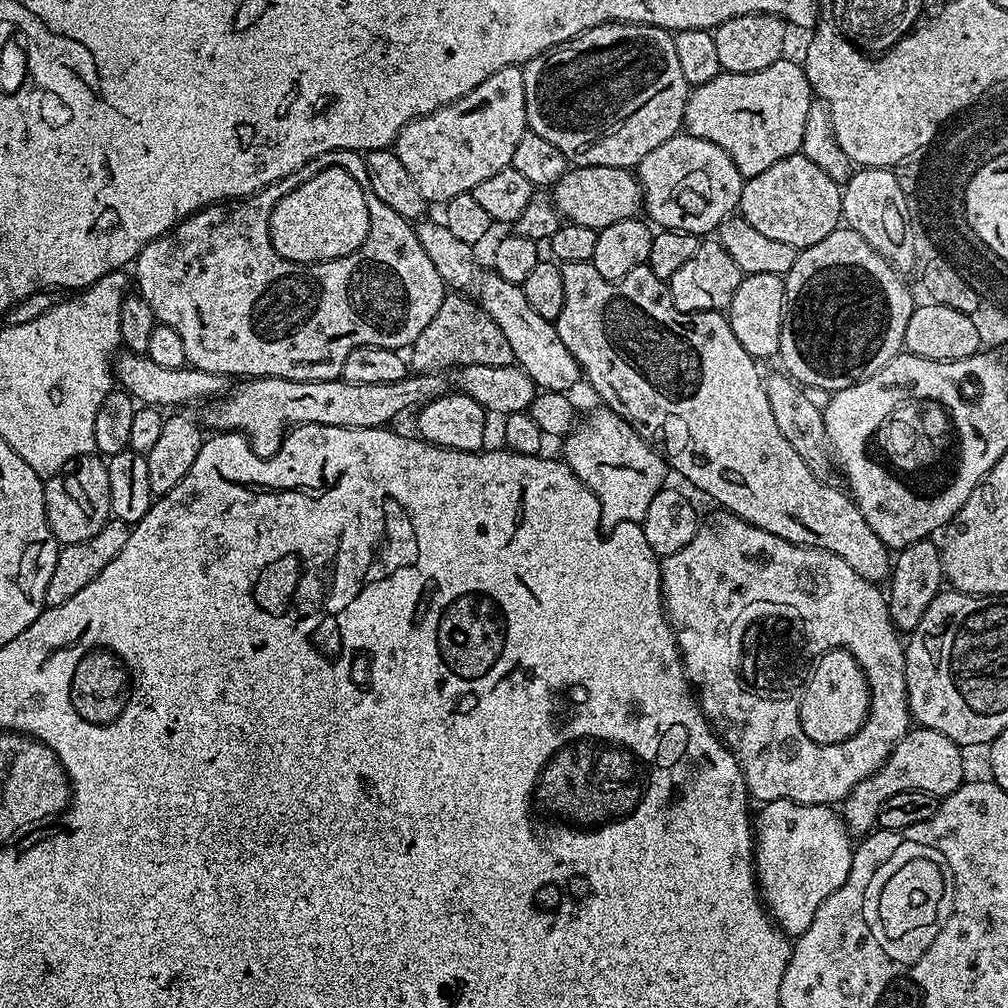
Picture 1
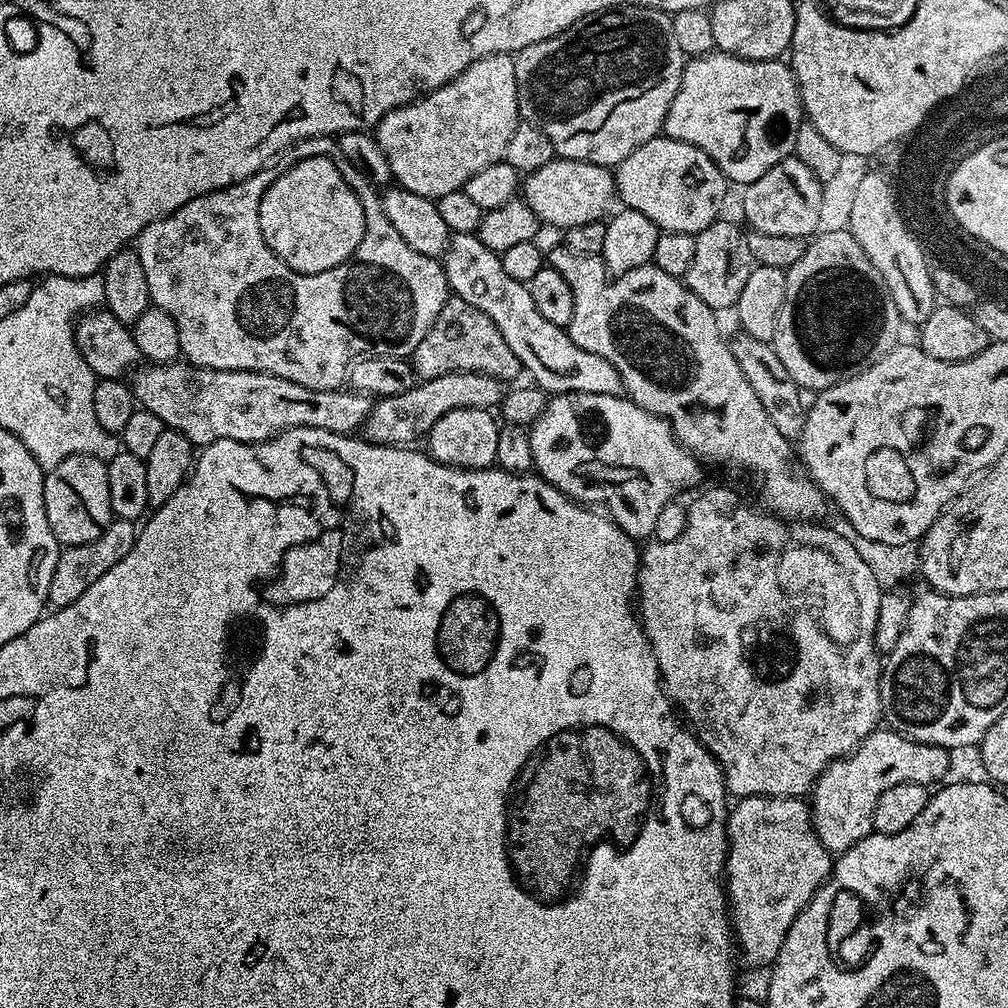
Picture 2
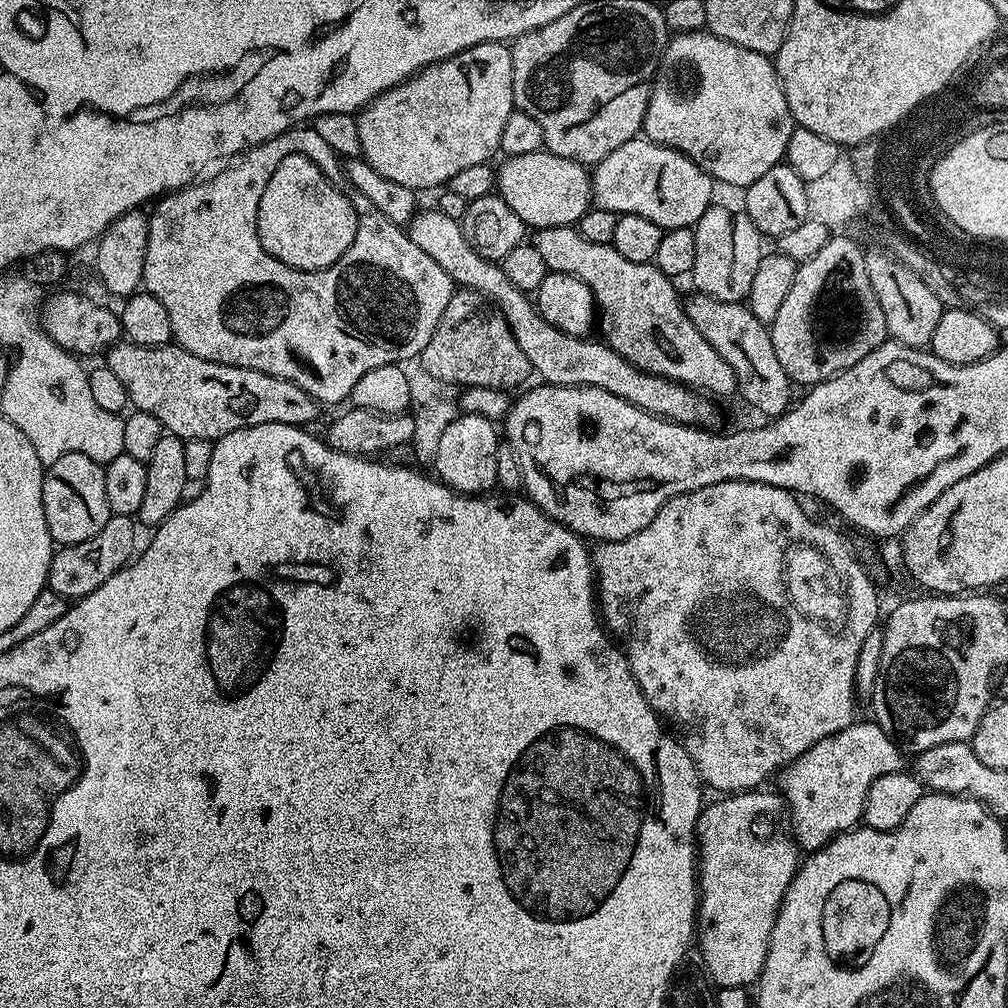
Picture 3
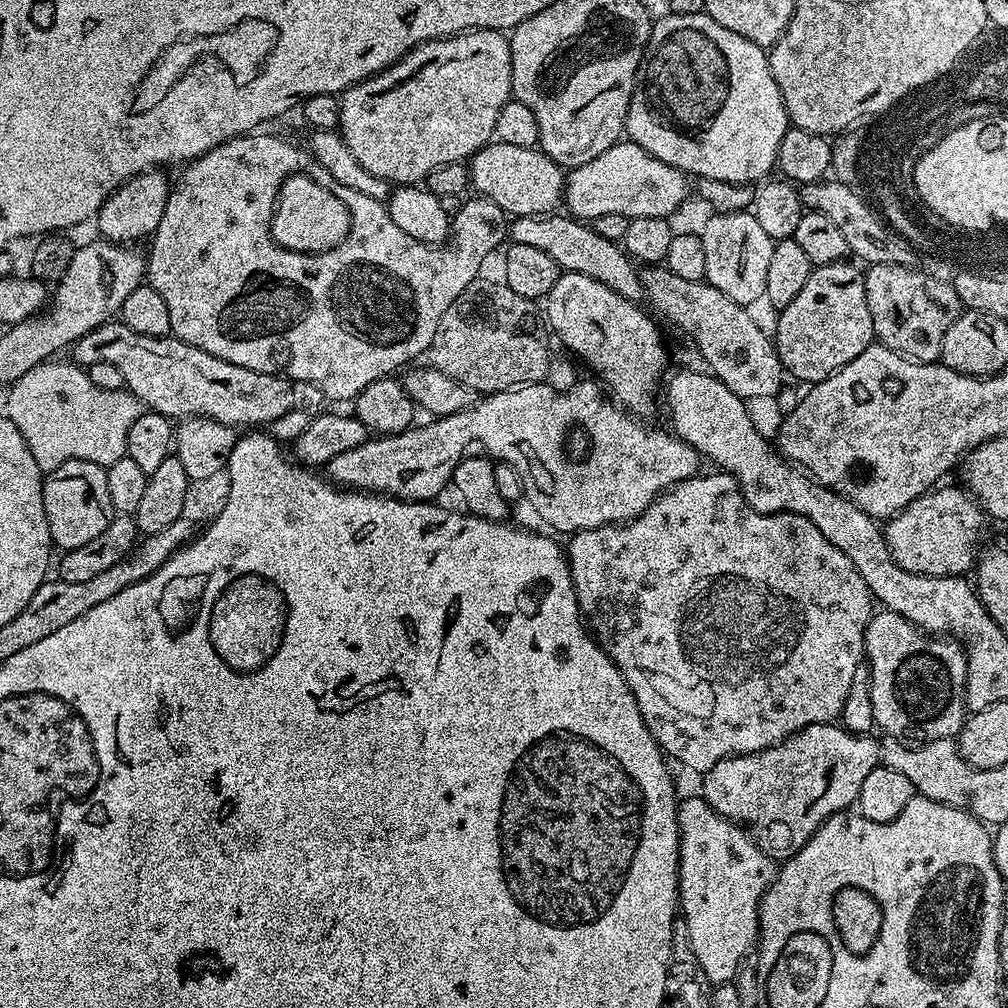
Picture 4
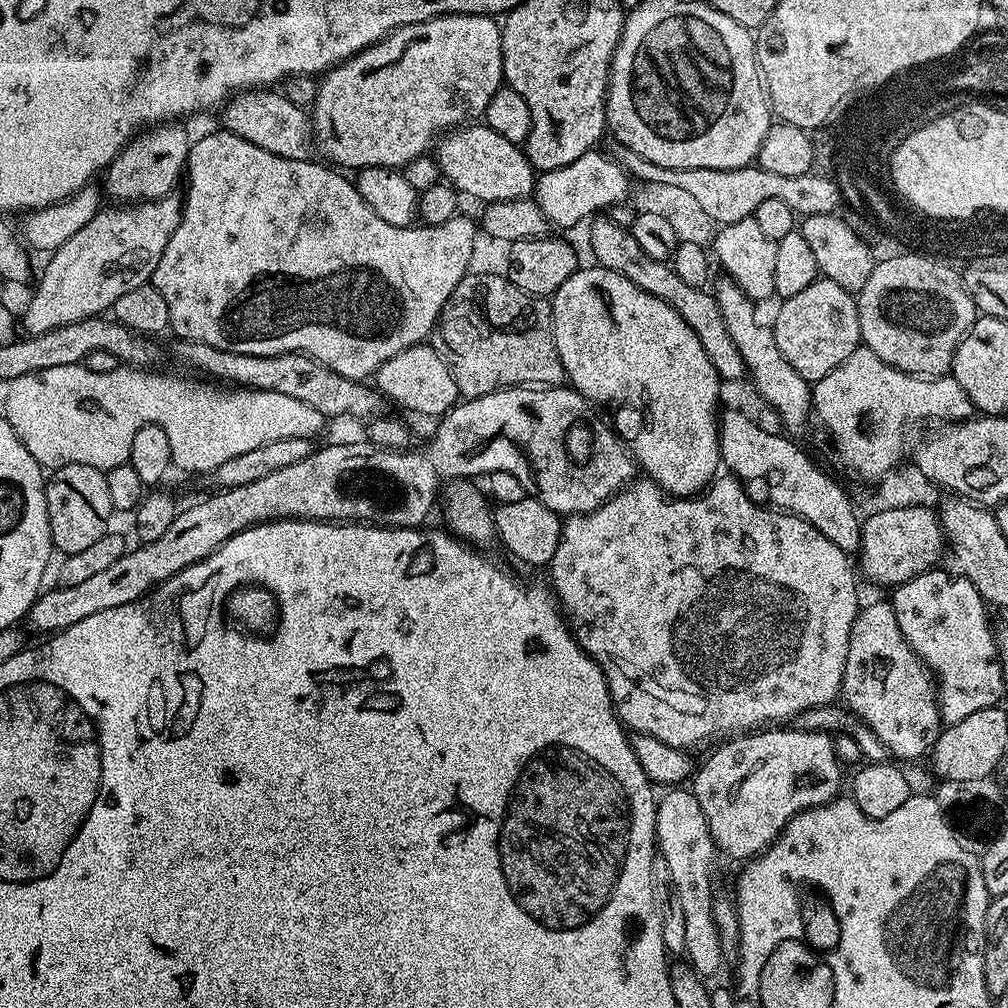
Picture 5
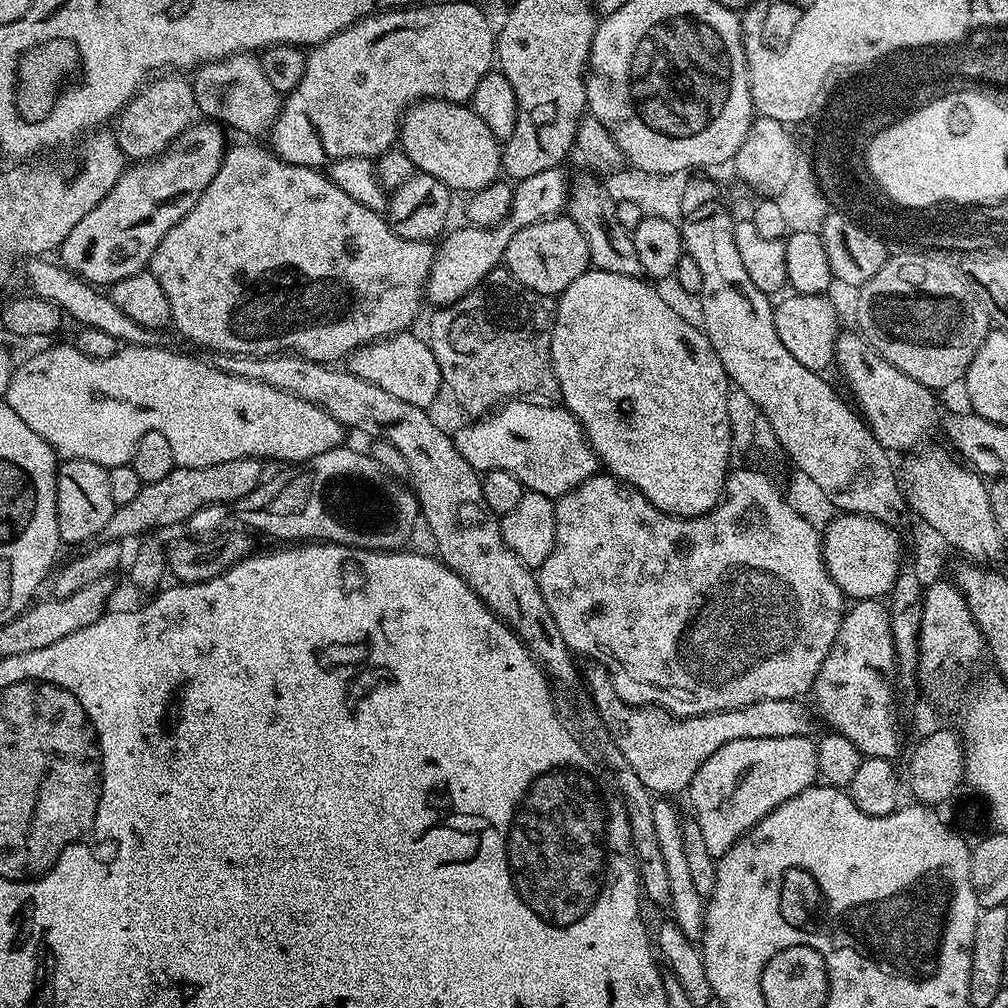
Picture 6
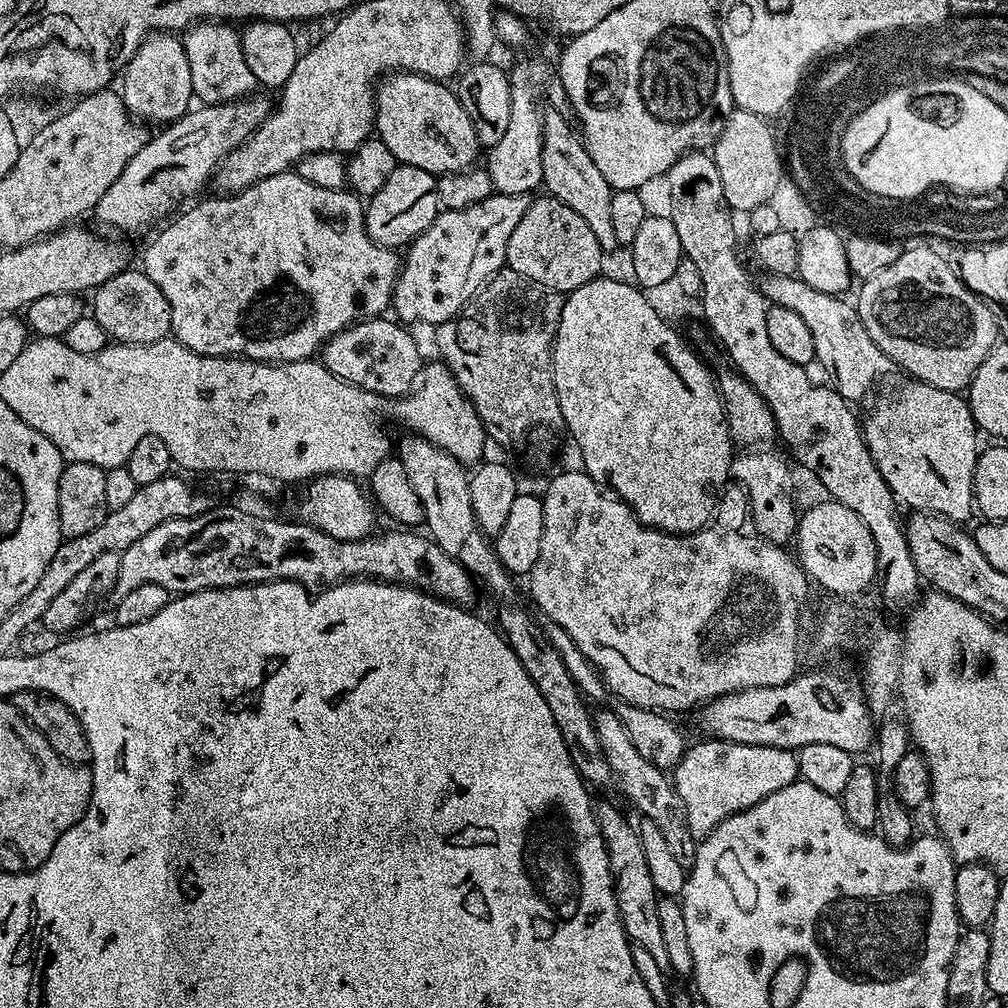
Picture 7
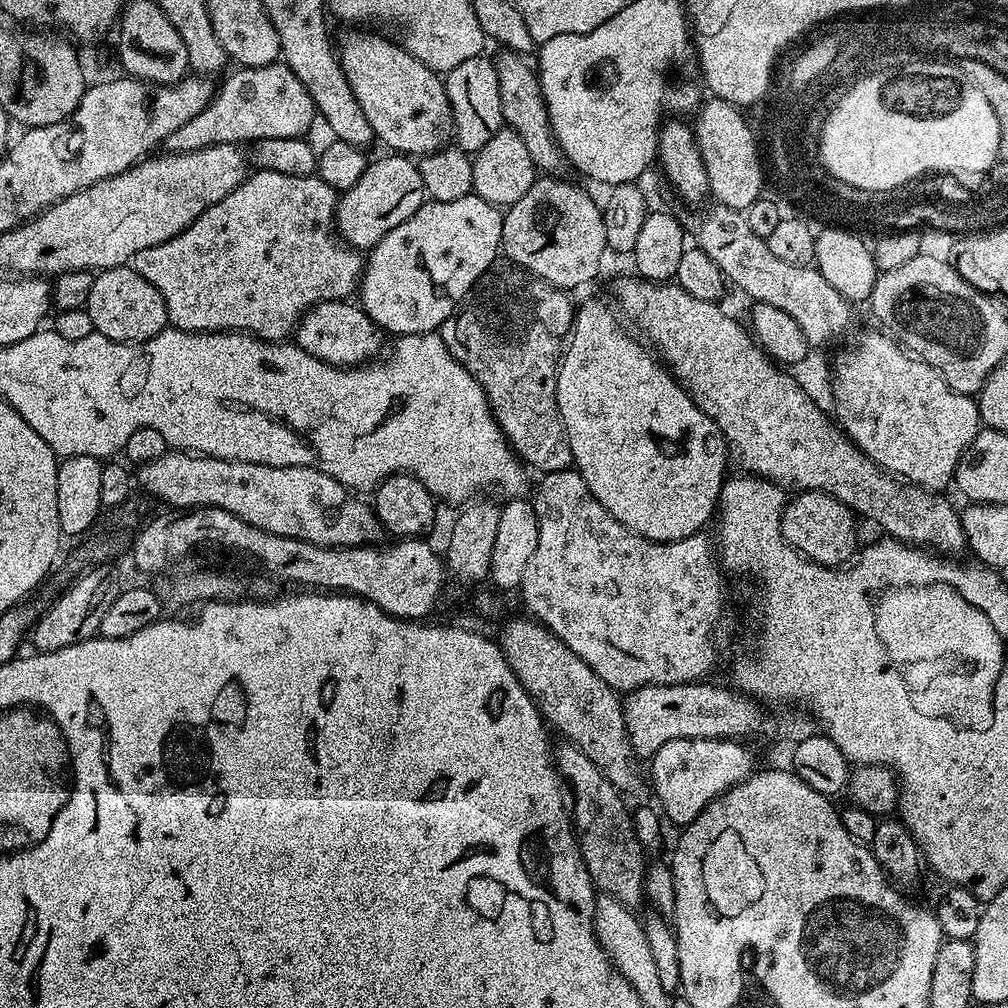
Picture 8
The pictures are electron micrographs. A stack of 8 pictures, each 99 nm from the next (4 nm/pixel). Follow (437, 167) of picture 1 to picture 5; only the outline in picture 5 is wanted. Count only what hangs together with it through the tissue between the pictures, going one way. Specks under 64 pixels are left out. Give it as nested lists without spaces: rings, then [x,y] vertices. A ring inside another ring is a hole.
[[[435,16],[426,22],[402,26],[376,44],[364,48],[357,56],[351,56],[348,60],[343,60],[341,64],[336,65],[335,68],[328,69],[327,72],[323,73],[322,79],[319,81],[316,90],[316,101],[310,106],[312,134],[319,155],[321,152],[322,155],[329,156],[329,158],[324,158],[327,158],[333,165],[339,166],[341,169],[352,168],[351,170],[359,170],[380,166],[382,168],[402,170],[410,162],[414,162],[418,157],[425,155],[437,143],[438,138],[461,126],[467,126],[479,121],[483,117],[486,108],[490,106],[490,100],[494,98],[494,94],[505,83],[500,30],[501,25],[490,16]]]

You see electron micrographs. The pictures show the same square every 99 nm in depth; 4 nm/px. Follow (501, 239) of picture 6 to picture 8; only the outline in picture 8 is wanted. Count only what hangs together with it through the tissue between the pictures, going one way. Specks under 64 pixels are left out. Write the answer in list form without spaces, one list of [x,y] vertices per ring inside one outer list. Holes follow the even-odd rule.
[[[475,194],[463,196],[462,198],[454,198],[454,202],[438,202],[437,200],[429,199],[414,215],[410,218],[406,218],[406,222],[402,222],[402,226],[394,226],[394,230],[390,230],[390,234],[386,234],[386,238],[382,238],[382,242],[378,242],[367,253],[364,270],[358,285],[358,303],[360,307],[363,308],[364,313],[368,315],[381,330],[388,334],[393,332],[393,337],[396,338],[401,336],[413,336],[414,334],[422,334],[423,332],[436,332],[441,324],[445,324],[447,320],[453,319],[454,313],[465,303],[468,293],[471,292],[472,287],[480,281],[480,277],[484,275],[486,269],[497,263],[498,257],[502,252],[500,239],[502,238],[503,225],[504,212],[497,208],[496,205],[483,200],[481,196]]]

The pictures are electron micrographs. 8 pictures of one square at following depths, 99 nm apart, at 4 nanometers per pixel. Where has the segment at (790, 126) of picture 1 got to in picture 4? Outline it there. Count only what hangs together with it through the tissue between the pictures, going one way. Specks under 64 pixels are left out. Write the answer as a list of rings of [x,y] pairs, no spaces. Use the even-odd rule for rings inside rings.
[[[705,11],[668,12],[661,20],[653,19],[652,31],[648,34],[642,56],[642,67],[639,69],[632,95],[628,98],[628,113],[624,119],[624,132],[627,139],[642,146],[642,150],[646,150],[646,154],[674,166],[679,172],[691,174],[693,177],[696,175],[696,178],[706,180],[722,180],[730,184],[749,185],[753,182],[752,180],[763,181],[769,175],[767,172],[776,168],[778,146],[786,134],[786,130],[790,127],[790,121],[786,106],[782,102],[782,94],[778,90],[778,82],[774,82],[772,77],[768,52],[765,49],[742,38],[742,34],[734,34],[734,30],[726,30],[726,26],[718,26],[718,22],[714,22],[714,18],[710,18]]]

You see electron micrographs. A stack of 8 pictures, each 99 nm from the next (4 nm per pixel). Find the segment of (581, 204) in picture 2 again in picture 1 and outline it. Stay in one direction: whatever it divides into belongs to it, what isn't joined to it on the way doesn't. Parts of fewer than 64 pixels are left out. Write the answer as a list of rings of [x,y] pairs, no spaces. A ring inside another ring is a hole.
[[[614,166],[569,167],[568,171],[564,173],[564,177],[554,186],[554,199],[556,208],[565,221],[578,226],[590,226],[597,230],[606,226],[614,226],[614,222],[639,217],[644,207],[644,191],[640,188],[635,171]]]

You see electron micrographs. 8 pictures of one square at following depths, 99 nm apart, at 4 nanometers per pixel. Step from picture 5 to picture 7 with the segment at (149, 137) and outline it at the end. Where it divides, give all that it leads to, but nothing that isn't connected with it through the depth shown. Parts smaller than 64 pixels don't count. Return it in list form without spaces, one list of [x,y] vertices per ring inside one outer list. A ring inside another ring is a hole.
[[[163,30],[149,32],[135,54],[123,65],[122,76],[123,72],[124,85],[119,85],[118,91],[135,119],[149,125],[167,126],[189,111],[194,100],[190,62],[186,62],[184,42],[179,35]]]

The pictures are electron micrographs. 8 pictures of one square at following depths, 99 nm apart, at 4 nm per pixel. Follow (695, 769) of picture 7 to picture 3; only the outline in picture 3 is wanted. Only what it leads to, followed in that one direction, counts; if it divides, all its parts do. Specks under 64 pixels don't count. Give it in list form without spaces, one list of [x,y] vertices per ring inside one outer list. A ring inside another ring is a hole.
[[[853,722],[838,734],[822,738],[810,750],[806,750],[779,773],[779,791],[782,793],[787,811],[790,813],[790,831],[799,847],[811,854],[824,848],[844,832],[851,832],[861,823],[864,814],[864,803],[870,786],[874,786],[874,778],[882,774],[894,774],[905,767],[901,745],[880,729],[879,724],[869,722],[860,724]]]

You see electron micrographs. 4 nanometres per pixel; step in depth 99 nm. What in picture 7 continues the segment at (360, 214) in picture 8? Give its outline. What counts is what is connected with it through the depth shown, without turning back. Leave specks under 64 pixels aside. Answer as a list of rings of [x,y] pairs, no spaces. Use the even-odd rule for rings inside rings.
[[[402,164],[395,168],[386,178],[386,184],[373,196],[367,197],[364,210],[364,225],[368,231],[368,237],[379,244],[381,248],[391,248],[393,250],[403,249],[412,243],[412,239],[418,234],[425,232],[434,222],[434,218],[440,215],[440,199],[436,193],[437,177],[426,170],[418,170],[418,166]]]

